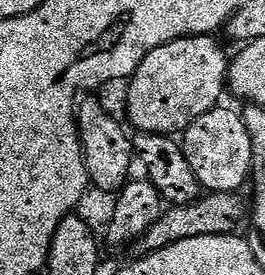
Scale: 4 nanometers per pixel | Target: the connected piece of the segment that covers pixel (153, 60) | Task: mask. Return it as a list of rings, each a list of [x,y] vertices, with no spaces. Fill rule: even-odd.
[[[193,36],[191,38],[179,38],[173,42],[167,42],[165,46],[159,46],[154,48],[154,52],[150,52],[142,60],[142,64],[136,69],[135,74],[131,75],[130,81],[127,83],[128,86],[128,118],[137,127],[137,131],[146,134],[160,134],[163,136],[176,136],[181,132],[187,130],[188,125],[194,120],[198,120],[206,112],[217,109],[221,105],[220,97],[226,94],[226,79],[229,77],[229,55],[224,55],[224,50],[220,46],[216,46],[215,37],[212,36]]]

